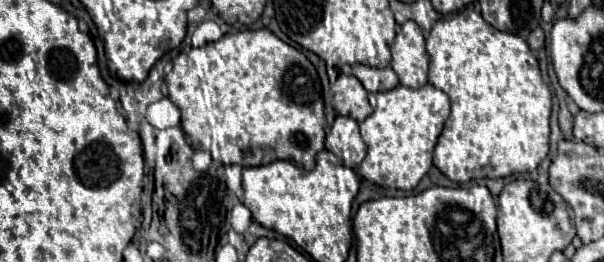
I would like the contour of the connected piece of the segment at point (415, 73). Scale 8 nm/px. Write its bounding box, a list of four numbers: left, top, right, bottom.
[390,21,428,89]

